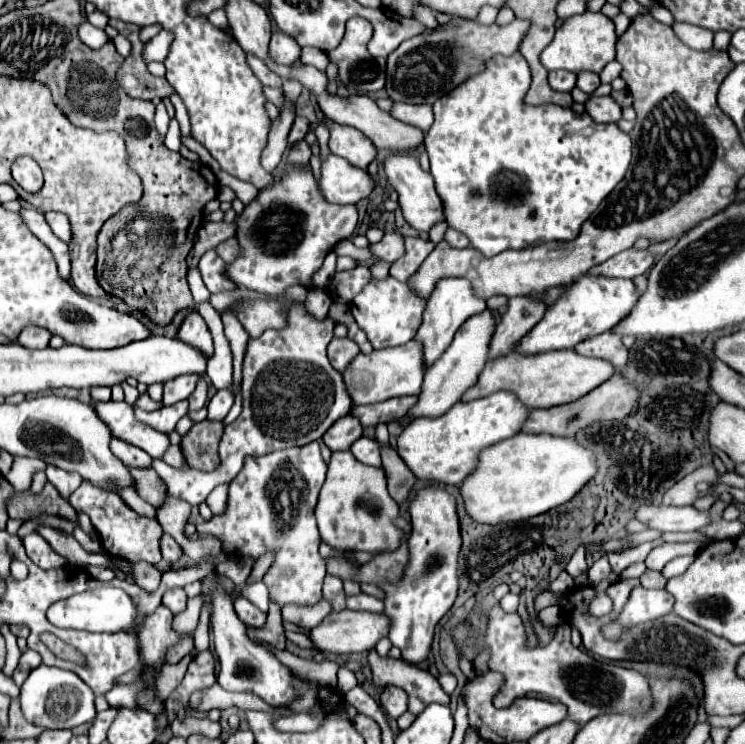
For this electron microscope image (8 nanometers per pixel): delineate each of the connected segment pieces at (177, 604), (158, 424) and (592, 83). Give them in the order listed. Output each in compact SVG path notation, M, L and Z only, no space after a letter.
M174 588L174 590L166 592L164 598L162 598L162 604L168 606L174 614L182 612L186 608L186 594L184 594L184 590L182 588Z
M182 400L182 402L176 402L172 406L164 406L160 410L154 410L154 412L144 412L144 410L138 410L138 406L134 408L134 414L140 422L146 422L148 426L152 426L154 430L158 432L164 432L164 434L170 434L174 432L178 420L188 412L188 400Z
M580 72L576 86L578 86L582 92L592 94L592 92L600 86L600 78L598 78L598 74L594 74L594 72Z

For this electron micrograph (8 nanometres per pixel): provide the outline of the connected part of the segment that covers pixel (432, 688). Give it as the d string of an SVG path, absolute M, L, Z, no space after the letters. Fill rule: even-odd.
M370 650L370 668L372 668L372 686L386 688L386 686L400 686L410 698L410 712L420 714L428 704L448 704L450 696L440 688L438 680L427 670L420 670L418 666L406 664L402 660L380 658L376 650Z

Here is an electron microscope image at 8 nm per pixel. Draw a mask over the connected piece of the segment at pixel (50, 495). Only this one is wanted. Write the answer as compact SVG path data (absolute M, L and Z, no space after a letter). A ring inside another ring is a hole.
M50 482L44 484L40 494L32 494L30 490L14 492L14 498L8 498L6 502L6 510L10 518L28 520L40 514L58 514L76 522L76 510L70 506L68 500L56 494L56 488Z

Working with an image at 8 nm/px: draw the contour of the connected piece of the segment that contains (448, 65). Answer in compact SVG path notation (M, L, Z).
M452 18L448 24L440 24L434 30L426 28L424 34L410 38L408 42L402 42L388 56L386 92L394 102L434 104L438 98L466 82L466 78L482 72L492 56L516 54L528 30L530 22L520 18L504 26L482 26L476 20Z

